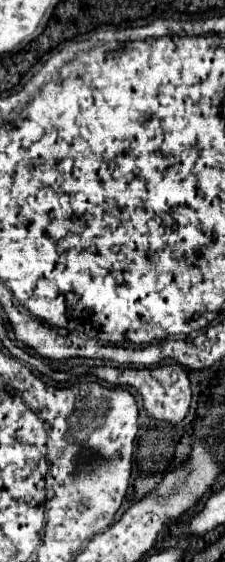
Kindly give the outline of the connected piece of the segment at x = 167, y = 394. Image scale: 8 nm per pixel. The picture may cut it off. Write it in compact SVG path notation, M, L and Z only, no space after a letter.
M164 365L164 367L150 367L150 369L114 369L114 367L96 367L92 371L98 379L108 381L110 385L130 385L134 387L140 397L146 413L158 421L166 421L170 425L178 425L192 401L192 391L190 391L190 381L186 371L180 365Z

